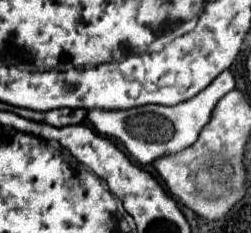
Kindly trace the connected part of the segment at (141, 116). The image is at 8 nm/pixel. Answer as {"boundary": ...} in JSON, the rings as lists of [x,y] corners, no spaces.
{"boundary":[[[224,70],[216,76],[216,80],[204,88],[194,98],[180,102],[176,106],[142,106],[142,108],[128,108],[128,110],[88,110],[88,120],[96,128],[98,134],[116,140],[136,162],[152,164],[156,158],[180,152],[196,142],[200,130],[210,120],[212,108],[216,102],[234,90],[234,76],[230,70]]]}

